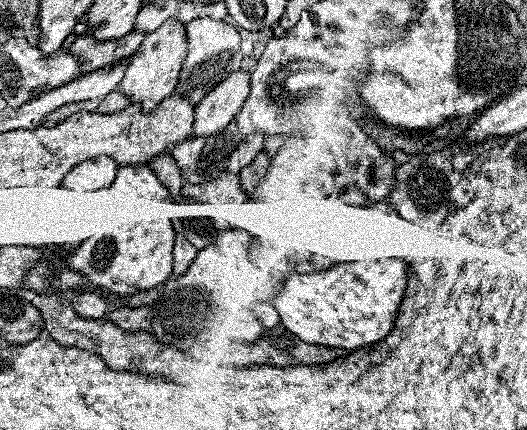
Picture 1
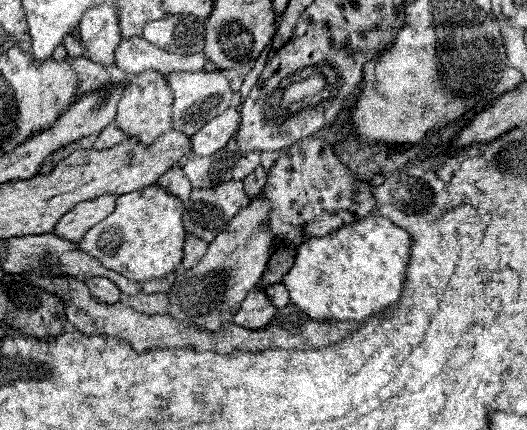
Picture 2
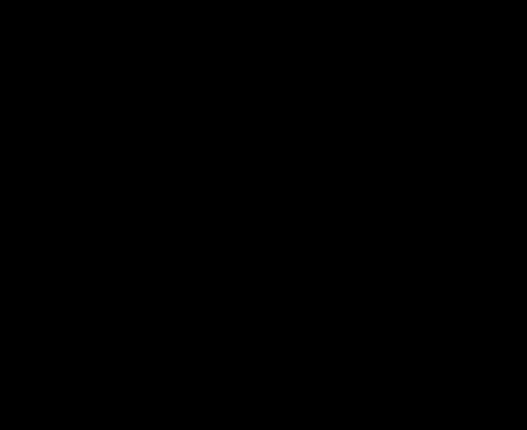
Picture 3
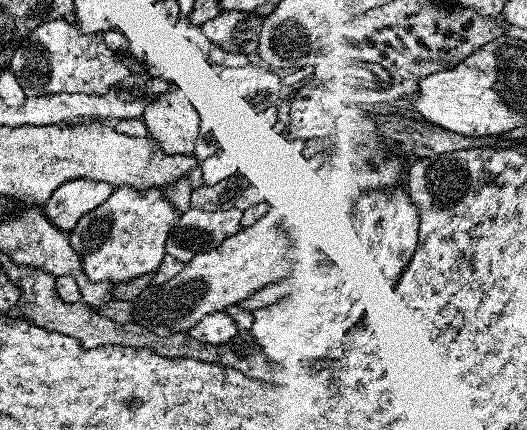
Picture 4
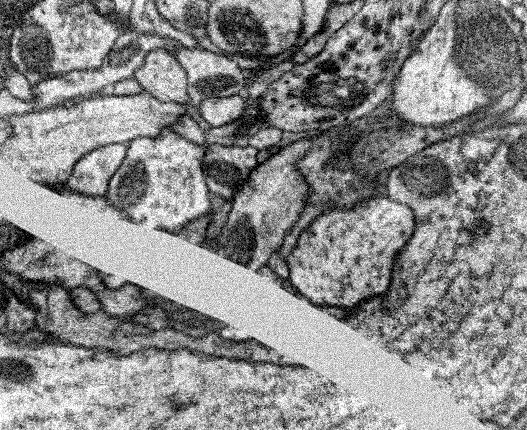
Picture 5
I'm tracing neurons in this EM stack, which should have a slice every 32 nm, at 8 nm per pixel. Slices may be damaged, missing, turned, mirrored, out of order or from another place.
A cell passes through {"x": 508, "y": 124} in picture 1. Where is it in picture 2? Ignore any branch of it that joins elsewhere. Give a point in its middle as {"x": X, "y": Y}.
{"x": 517, "y": 109}

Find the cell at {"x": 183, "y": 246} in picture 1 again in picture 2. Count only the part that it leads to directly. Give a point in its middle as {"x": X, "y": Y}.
{"x": 195, "y": 249}

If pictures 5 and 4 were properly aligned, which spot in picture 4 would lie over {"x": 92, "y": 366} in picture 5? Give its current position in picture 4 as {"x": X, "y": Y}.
{"x": 61, "y": 352}

